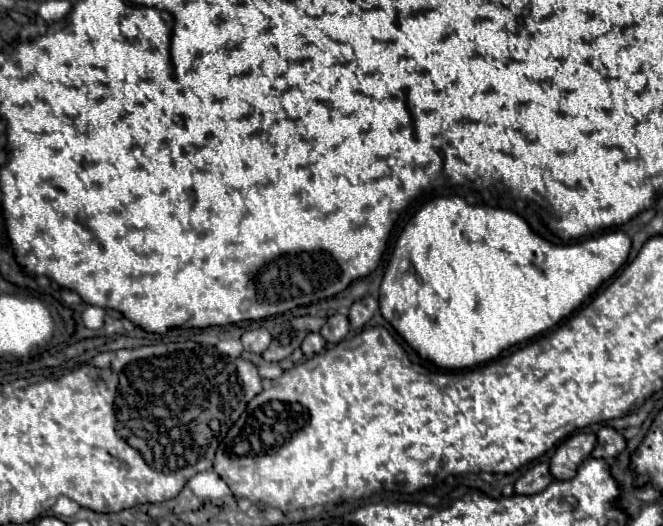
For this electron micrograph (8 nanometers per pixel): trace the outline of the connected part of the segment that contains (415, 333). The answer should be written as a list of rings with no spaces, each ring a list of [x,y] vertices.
[[[454,196],[454,198],[434,198],[430,202],[423,205],[422,210],[412,216],[412,220],[406,224],[406,228],[402,230],[396,248],[392,252],[392,260],[384,272],[382,284],[380,284],[380,312],[382,316],[392,324],[392,328],[406,340],[406,344],[418,352],[420,358],[430,360],[432,364],[440,366],[440,368],[448,368],[448,370],[464,370],[464,368],[472,368],[476,364],[494,360],[502,350],[518,344],[518,342],[526,342],[532,336],[550,330],[552,326],[556,326],[562,318],[570,316],[596,288],[600,288],[600,284],[604,284],[604,280],[612,278],[612,274],[626,262],[630,254],[630,238],[628,234],[616,230],[616,232],[608,232],[602,234],[598,238],[592,238],[592,242],[582,242],[582,244],[568,244],[568,246],[554,246],[550,242],[546,242],[544,238],[540,238],[538,234],[534,234],[530,230],[530,226],[514,212],[508,210],[500,210],[500,208],[482,208],[482,206],[468,206],[462,198]]]

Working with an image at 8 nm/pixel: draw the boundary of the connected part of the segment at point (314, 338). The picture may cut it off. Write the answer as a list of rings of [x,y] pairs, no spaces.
[[[312,332],[311,335],[307,335],[301,344],[301,349],[306,358],[311,358],[315,354],[320,353],[325,347],[325,340],[322,338],[319,332]]]

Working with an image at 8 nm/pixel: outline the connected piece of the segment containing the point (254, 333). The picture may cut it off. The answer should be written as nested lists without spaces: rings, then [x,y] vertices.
[[[266,328],[246,330],[242,334],[242,346],[244,346],[244,350],[254,352],[254,354],[262,354],[268,348],[270,340],[272,340],[272,336],[270,336],[270,332]]]

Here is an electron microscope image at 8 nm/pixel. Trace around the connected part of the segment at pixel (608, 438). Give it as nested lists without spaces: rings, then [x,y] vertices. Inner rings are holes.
[[[602,428],[596,434],[596,448],[592,450],[592,458],[614,458],[618,456],[624,448],[626,448],[626,440],[622,436],[622,432],[614,430],[614,428]]]

